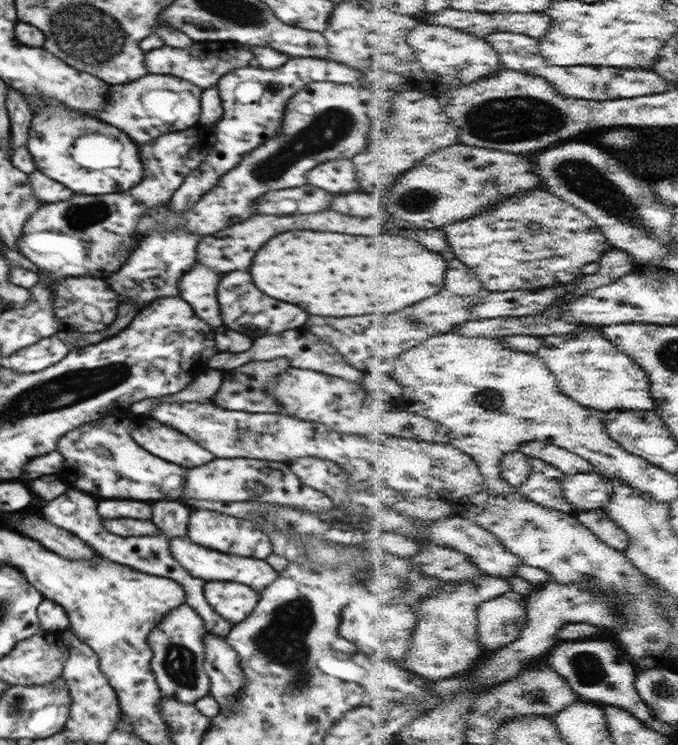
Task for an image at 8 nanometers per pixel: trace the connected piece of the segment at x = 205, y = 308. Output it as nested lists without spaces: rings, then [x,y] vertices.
[[[196,264],[188,274],[180,278],[180,298],[192,306],[206,324],[210,326],[223,326],[220,318],[220,306],[216,300],[216,286],[220,282],[220,274],[212,268],[206,268],[202,264]]]

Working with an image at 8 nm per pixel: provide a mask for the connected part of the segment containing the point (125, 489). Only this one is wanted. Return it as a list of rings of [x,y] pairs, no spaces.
[[[99,416],[95,421],[88,422],[71,430],[68,434],[58,439],[57,451],[66,460],[66,466],[74,470],[76,476],[80,476],[76,480],[78,488],[88,490],[90,494],[102,496],[102,498],[124,498],[124,500],[176,500],[182,496],[184,492],[184,476],[186,476],[186,468],[178,466],[178,464],[170,464],[166,460],[160,460],[158,456],[152,456],[150,452],[146,452],[136,441],[130,436],[129,426],[132,418],[126,416]]]

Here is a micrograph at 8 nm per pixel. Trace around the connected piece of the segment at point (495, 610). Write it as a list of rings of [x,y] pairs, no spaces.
[[[514,591],[485,602],[479,615],[480,640],[487,650],[504,648],[516,642],[529,623],[526,597]]]

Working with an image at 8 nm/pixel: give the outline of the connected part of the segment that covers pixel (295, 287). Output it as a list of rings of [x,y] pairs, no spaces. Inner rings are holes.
[[[284,232],[256,252],[250,274],[270,298],[300,306],[314,316],[360,316],[376,312],[398,312],[447,289],[450,264],[446,257],[430,252],[422,242],[404,236],[344,236],[332,232]]]

